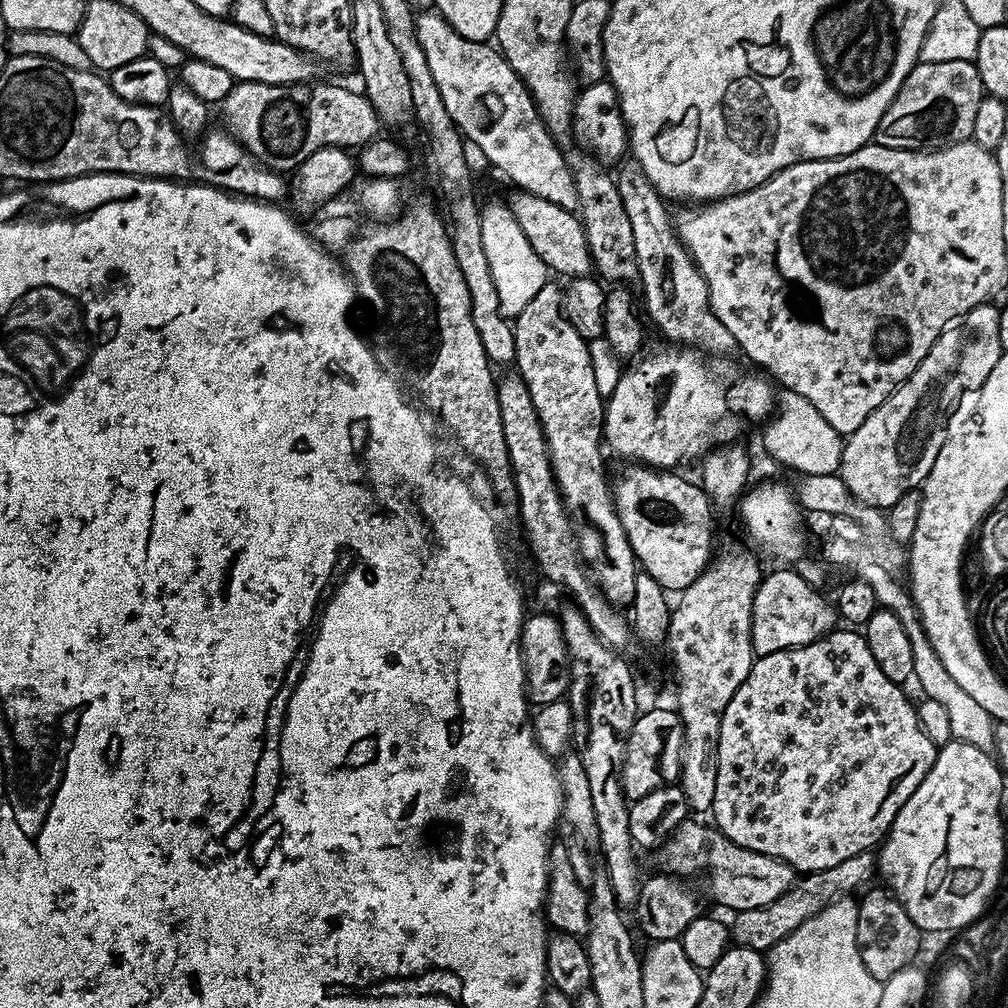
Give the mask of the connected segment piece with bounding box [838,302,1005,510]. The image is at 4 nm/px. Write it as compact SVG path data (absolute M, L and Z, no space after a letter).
M989 302L970 310L959 320L949 324L938 342L930 346L930 354L922 358L918 370L914 370L908 380L903 380L892 391L890 398L886 398L886 402L882 402L882 406L878 406L878 410L874 410L874 414L870 414L870 418L862 422L862 426L858 426L858 430L846 437L838 475L854 499L872 508L887 510L900 501L902 494L923 485L924 479L930 474L930 466L934 466L934 458L938 458L938 450L942 450L942 442L948 437L948 419L955 414L960 399L967 392L979 393L986 378L990 378L990 370L998 366L1001 352L1005 351L1002 342L998 342L999 313L999 307Z

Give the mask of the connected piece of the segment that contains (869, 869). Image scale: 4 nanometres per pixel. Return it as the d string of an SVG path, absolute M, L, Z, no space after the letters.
M863 852L854 854L854 858L846 858L846 862L838 862L838 866L830 866L830 870L805 872L794 886L790 886L790 890L786 890L786 894L782 894L782 898L770 902L770 906L758 906L758 910L735 913L731 917L732 922L730 921L731 939L739 947L753 948L761 954L767 953L769 948L782 942L782 938L786 938L794 930L798 930L802 922L818 914L818 910L825 908L831 900L859 893L869 883L867 880L874 876L877 868L877 857L872 852Z

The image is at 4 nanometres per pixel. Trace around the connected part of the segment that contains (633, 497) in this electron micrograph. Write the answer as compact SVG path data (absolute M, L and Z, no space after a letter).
M628 466L628 469L620 476L620 481L615 481L612 490L612 499L616 502L616 513L618 514L620 521L622 522L622 530L626 530L626 538L630 538L630 546L634 550L639 567L643 571L648 572L656 582L663 586L664 591L669 594L679 594L683 592L686 586L690 586L690 582L694 582L700 574L707 568L709 560L714 555L714 543L712 539L716 536L716 520L714 515L714 509L711 500L709 500L706 493L704 493L703 487L699 483L691 484L684 476L676 476L675 471L661 470L658 468L650 468L647 466Z

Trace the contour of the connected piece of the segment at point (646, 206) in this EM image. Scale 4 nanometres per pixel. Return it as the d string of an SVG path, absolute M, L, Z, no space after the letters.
M628 158L619 165L620 173L615 173L614 179L618 186L618 194L622 194L622 206L626 206L626 215L630 218L630 231L634 233L634 250L638 262L639 283L644 284L644 300L642 296L642 308L647 319L656 323L656 328L665 336L665 341L685 348L698 348L713 358L728 358L737 351L734 342L734 334L718 322L718 314L710 306L710 294L698 266L692 261L692 255L688 253L680 237L676 234L673 217L668 217L669 205L664 197L660 196L656 187L642 174L635 160Z

